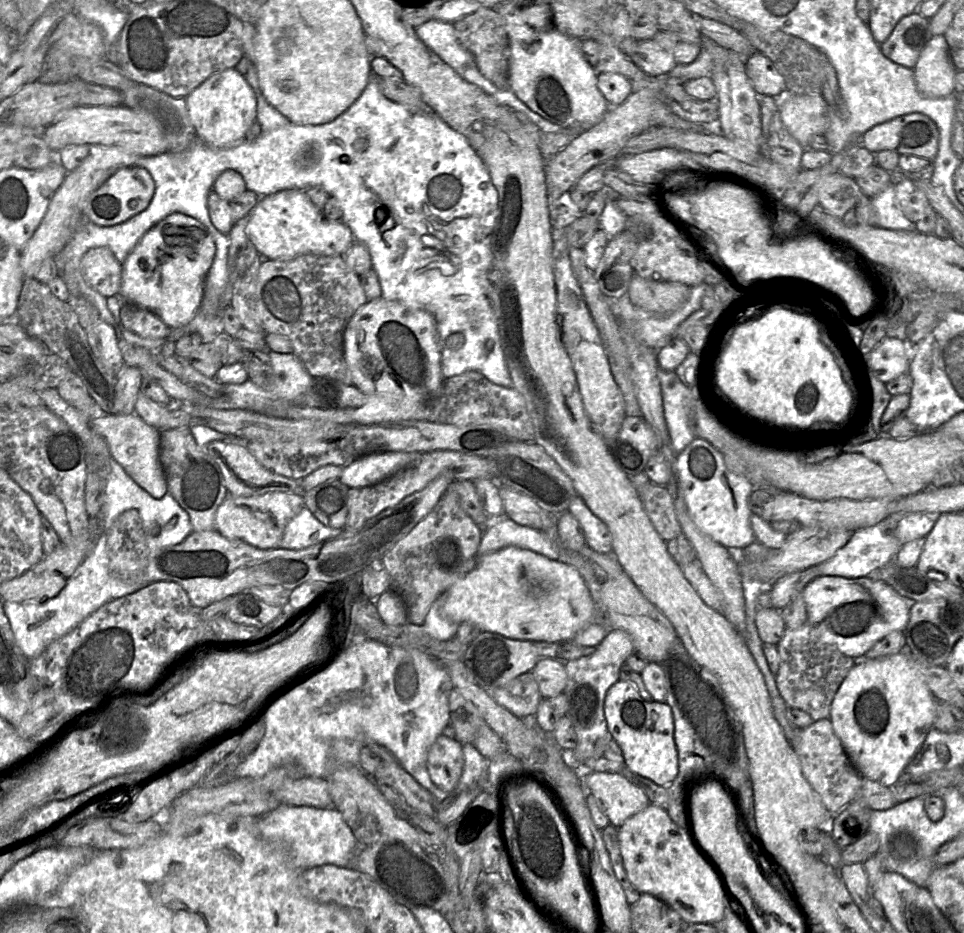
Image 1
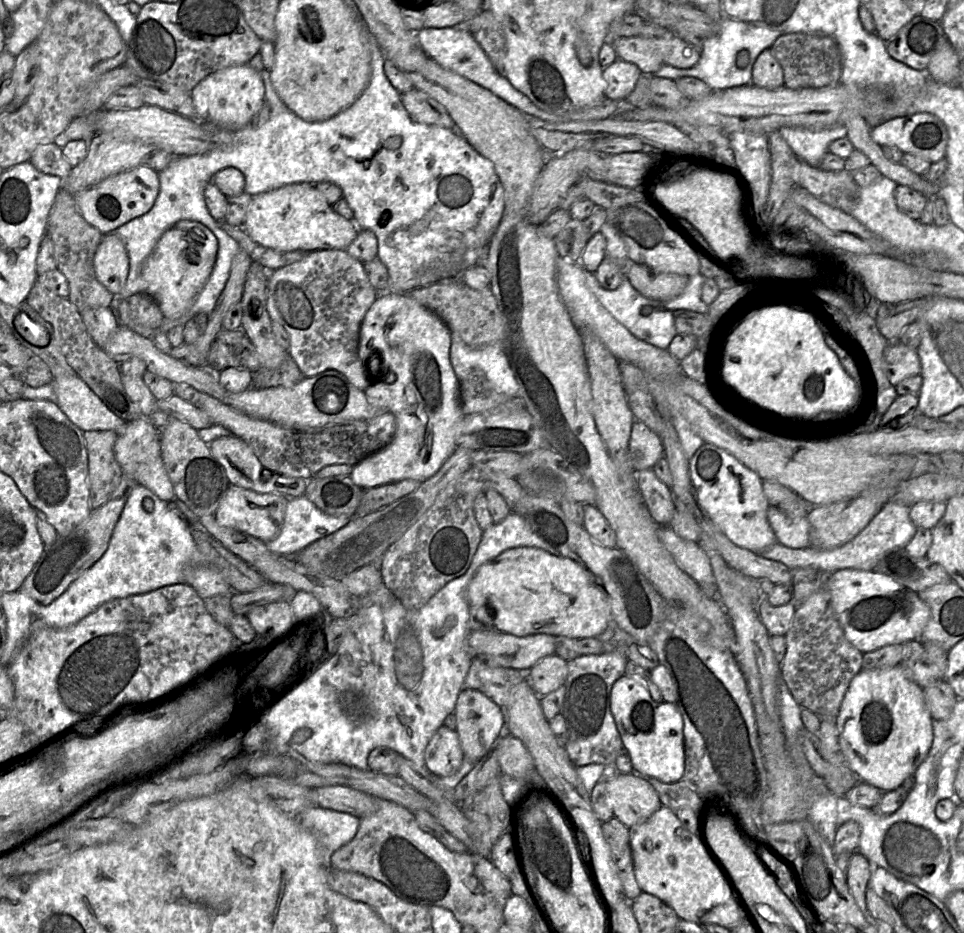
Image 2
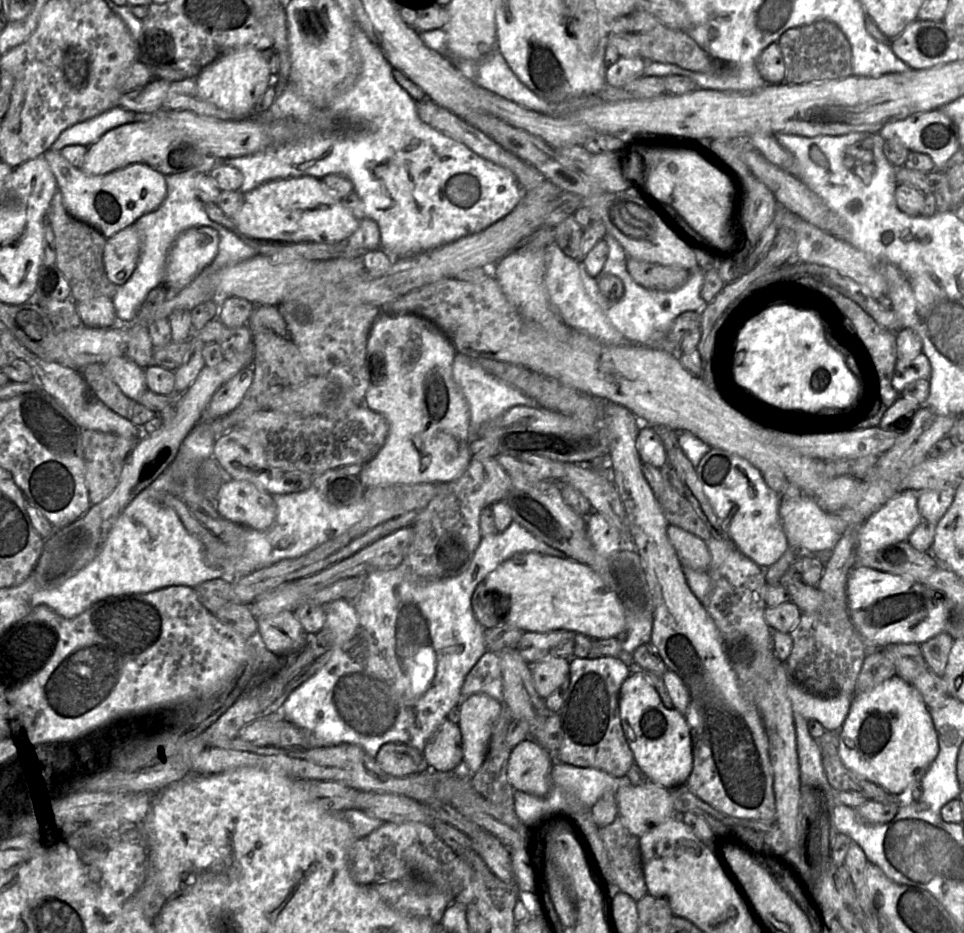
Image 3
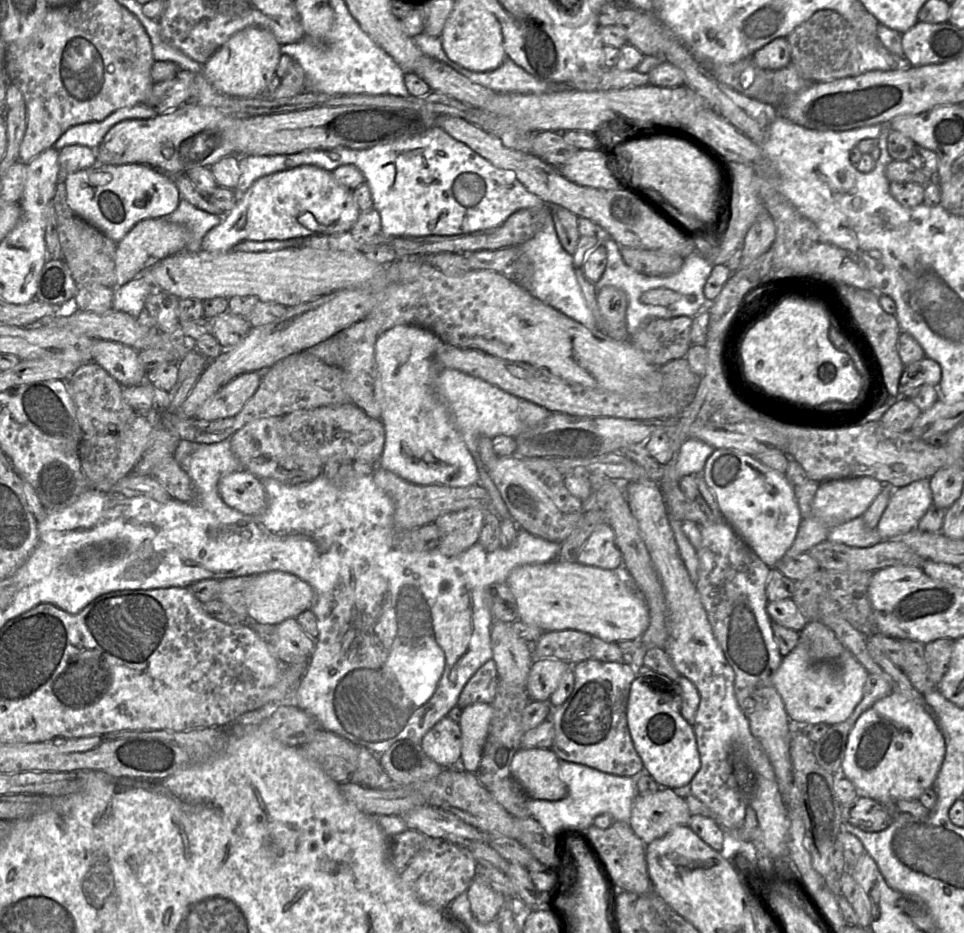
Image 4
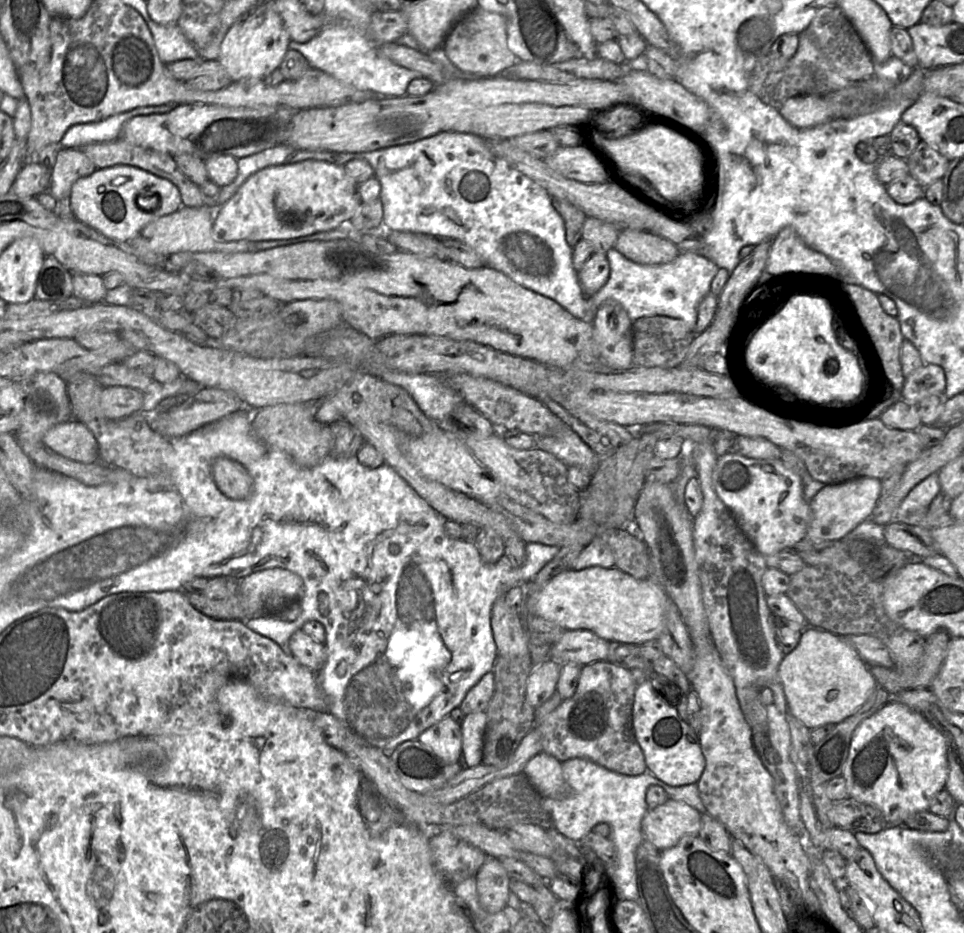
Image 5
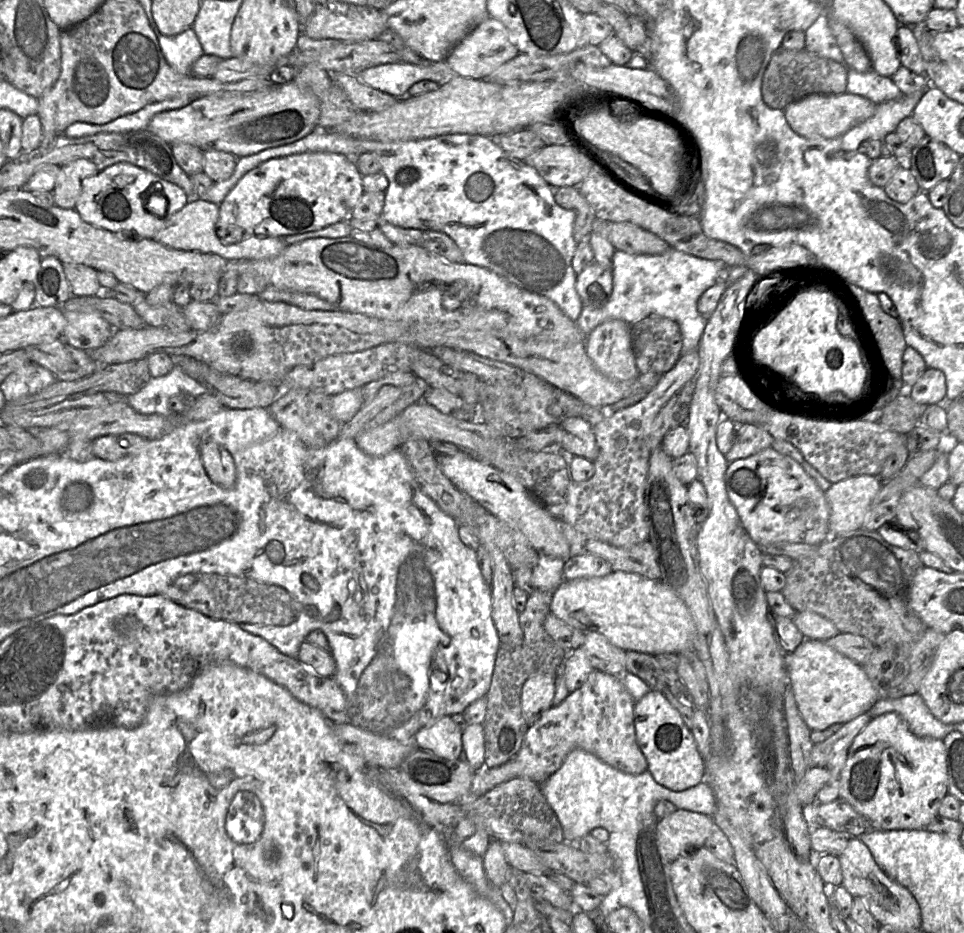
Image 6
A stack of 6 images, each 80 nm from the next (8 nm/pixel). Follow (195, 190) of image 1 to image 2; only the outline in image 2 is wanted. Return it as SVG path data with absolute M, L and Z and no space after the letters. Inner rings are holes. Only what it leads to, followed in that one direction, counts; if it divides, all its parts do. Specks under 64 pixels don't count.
M371 36L371 75L365 90L351 106L329 119L323 121L307 121L288 109L285 112L271 115L263 125L258 127L253 127L252 123L250 123L237 131L232 132L223 130L218 133L213 133L215 147L207 152L191 156L175 157L164 170L158 172L160 187L158 196L152 208L143 215L121 225L111 233L117 235L123 240L129 257L129 274L125 286L120 294L114 295L115 298L120 300L133 294L144 292L144 281L141 276L142 266L155 248L158 240L168 228L175 225L177 222L181 220L192 220L200 222L213 232L218 240L218 253L213 269L205 285L197 294L186 314L179 319L182 319L183 324L199 313L205 313L209 316L214 310L220 295L226 287L231 271L232 260L241 249L241 246L225 230L223 230L219 223L211 216L204 198L204 190L207 184L213 181L213 176L218 171L227 167L237 168L243 173L245 178L244 192L252 196L259 195L288 184L313 184L314 180L308 179L308 177L314 177L328 164L333 155L334 139L338 139L343 134L350 136L351 133L361 133L361 130L357 130L360 127L375 128L373 125L373 122L377 122L377 103L374 102L373 98L375 94L376 97L379 97L384 103L388 104L388 101L391 101L398 110L405 112L405 107L401 101L401 93L390 83L384 73L385 61L386 58L383 51L376 40Z

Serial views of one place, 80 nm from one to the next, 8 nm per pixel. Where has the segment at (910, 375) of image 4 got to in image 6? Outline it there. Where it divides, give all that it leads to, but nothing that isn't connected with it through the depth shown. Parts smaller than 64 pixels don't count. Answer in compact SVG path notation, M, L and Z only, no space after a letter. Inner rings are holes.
M927 368L917 382L906 392L917 403L931 405L946 400L946 378L942 371Z

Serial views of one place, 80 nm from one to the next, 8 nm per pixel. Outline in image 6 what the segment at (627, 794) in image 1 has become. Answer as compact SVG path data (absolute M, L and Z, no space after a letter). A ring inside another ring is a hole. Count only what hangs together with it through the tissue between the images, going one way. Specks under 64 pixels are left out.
M676 809L657 823L659 849L670 861L688 856L705 845L714 824L712 816Z

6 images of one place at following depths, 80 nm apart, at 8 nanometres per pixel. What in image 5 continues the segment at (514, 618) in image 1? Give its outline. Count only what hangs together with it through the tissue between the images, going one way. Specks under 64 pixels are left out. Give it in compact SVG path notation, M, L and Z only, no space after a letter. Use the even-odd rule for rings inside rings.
M616 567L569 569L553 577L537 593L526 591L531 616L554 622L565 631L589 630L609 642L639 645L656 641L663 628L667 593L649 579L637 579Z

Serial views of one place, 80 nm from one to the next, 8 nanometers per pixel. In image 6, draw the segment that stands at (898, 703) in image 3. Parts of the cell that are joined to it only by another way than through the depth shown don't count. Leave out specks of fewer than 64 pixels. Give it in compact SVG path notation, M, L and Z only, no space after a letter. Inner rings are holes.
M897 713L872 718L853 740L840 773L840 796L869 819L873 830L926 829L939 815L942 799L948 794L948 768L943 740L913 734Z

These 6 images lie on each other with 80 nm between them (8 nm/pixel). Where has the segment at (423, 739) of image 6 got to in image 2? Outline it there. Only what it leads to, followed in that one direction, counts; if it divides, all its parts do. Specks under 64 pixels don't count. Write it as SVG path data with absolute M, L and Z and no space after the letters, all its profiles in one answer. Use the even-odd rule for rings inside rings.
M442 725L432 736L425 749L425 764L437 777L448 777L461 767L464 752L457 730Z

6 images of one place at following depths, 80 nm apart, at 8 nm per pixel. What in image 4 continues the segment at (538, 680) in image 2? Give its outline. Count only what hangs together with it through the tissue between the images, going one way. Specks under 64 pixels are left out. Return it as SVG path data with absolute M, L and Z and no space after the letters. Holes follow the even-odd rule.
M536 659L531 666L527 681L527 690L532 701L549 700L570 666L560 659Z

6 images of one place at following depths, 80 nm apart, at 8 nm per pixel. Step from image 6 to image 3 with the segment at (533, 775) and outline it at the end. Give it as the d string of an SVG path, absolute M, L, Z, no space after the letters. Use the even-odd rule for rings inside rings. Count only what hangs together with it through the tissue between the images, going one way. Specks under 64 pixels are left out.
M620 657L572 658L569 660L570 687L567 699L559 711L563 739L554 753L556 761L578 767L596 768L614 777L624 777L634 764L633 753L625 738L619 711L619 693L624 681L631 675L629 665Z

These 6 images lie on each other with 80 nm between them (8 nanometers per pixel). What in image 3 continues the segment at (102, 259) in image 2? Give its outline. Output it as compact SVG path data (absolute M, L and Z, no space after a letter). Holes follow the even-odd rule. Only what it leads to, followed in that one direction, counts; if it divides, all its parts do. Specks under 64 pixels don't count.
M134 225L107 238L103 264L109 280L123 285L132 275L140 255L141 240Z

